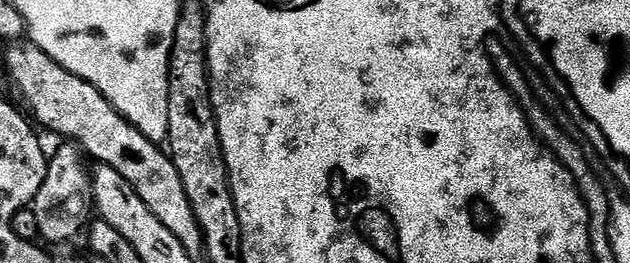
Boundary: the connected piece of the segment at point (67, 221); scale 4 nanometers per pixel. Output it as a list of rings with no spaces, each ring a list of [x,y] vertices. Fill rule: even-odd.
[[[76,144],[61,145],[65,146],[59,147],[54,154],[52,151],[44,167],[45,175],[42,176],[31,202],[35,221],[39,223],[39,238],[42,243],[71,241],[81,229],[82,233],[90,225],[91,215],[95,210],[91,170],[88,165],[85,167],[86,159],[81,147]]]

